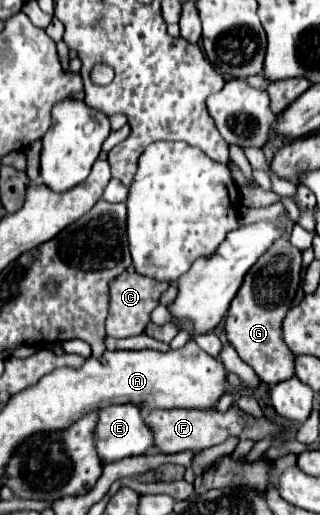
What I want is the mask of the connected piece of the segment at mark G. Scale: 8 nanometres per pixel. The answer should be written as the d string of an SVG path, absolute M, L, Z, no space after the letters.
M286 238L276 240L274 248L246 274L238 296L232 300L226 318L226 338L238 356L258 374L262 382L274 386L294 376L294 354L282 342L280 322L290 310L290 302L302 280L302 254Z

